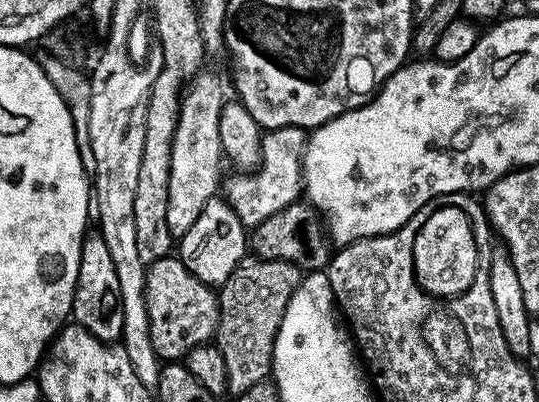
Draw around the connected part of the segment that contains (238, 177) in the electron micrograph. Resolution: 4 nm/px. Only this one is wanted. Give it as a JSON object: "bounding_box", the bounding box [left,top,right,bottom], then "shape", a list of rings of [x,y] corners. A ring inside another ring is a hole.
{"bounding_box":[224,126,308,228],"shape":[[[285,126],[279,130],[267,130],[262,135],[262,162],[256,172],[234,172],[224,182],[224,200],[234,215],[247,228],[259,226],[268,216],[276,216],[302,194],[302,153],[308,134],[301,126]]]}

